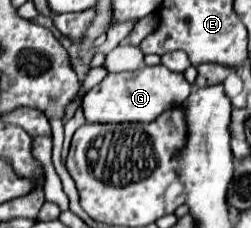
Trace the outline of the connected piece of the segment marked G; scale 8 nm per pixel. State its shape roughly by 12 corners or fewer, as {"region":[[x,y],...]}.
{"region":[[163,65],[109,73],[87,123],[149,123],[191,93]]}

